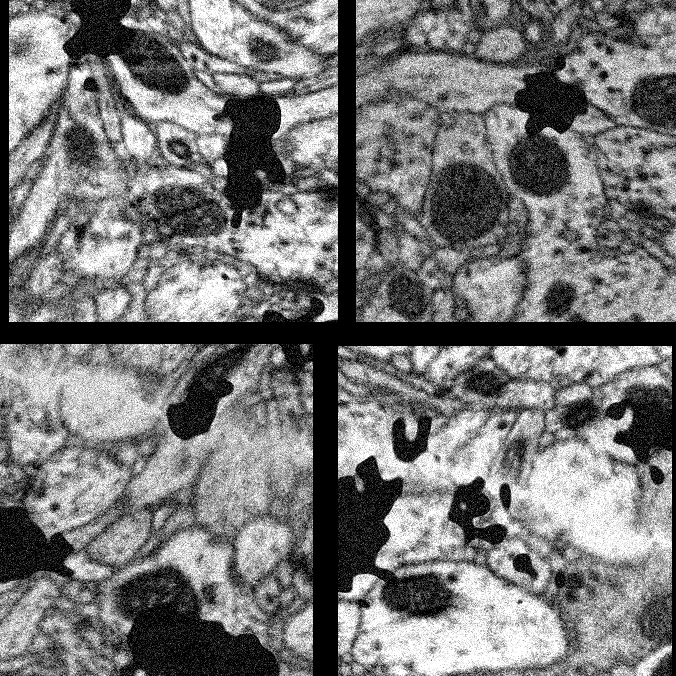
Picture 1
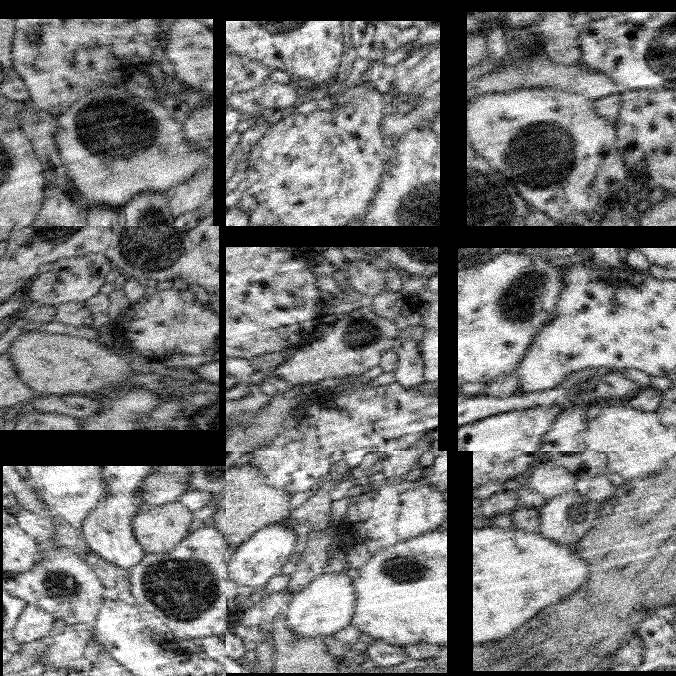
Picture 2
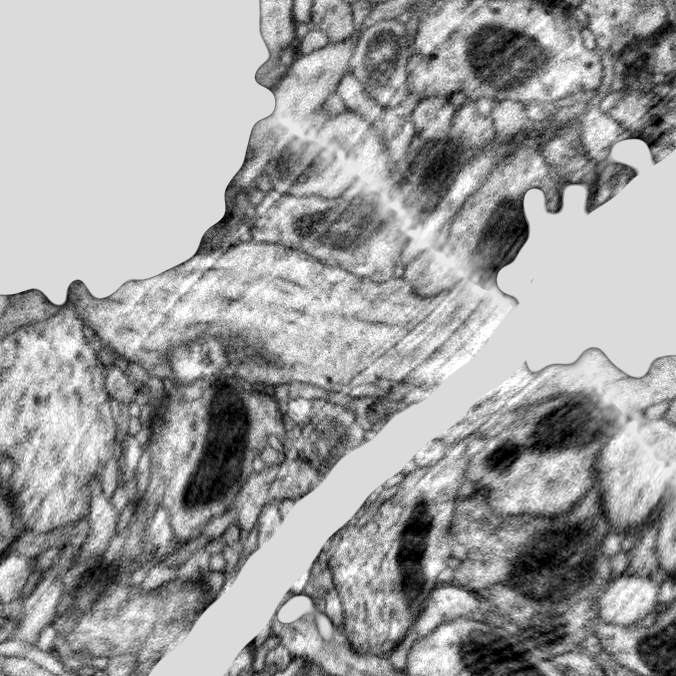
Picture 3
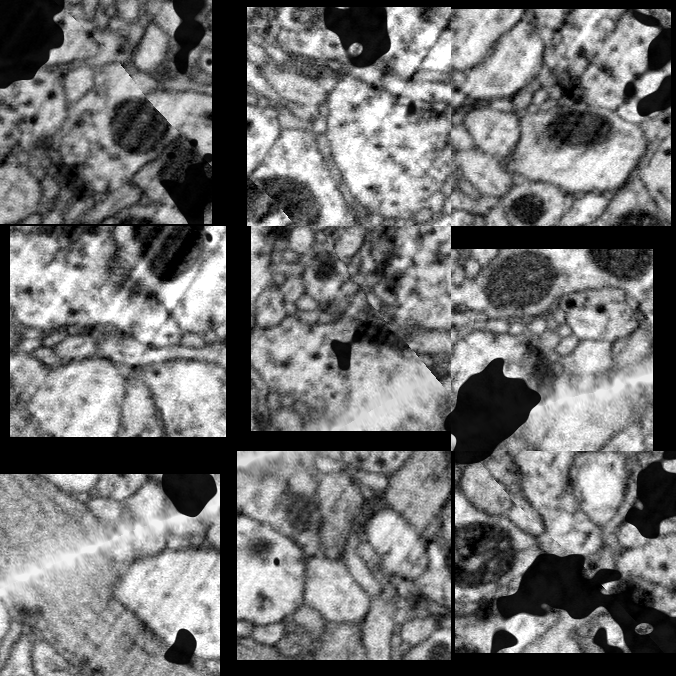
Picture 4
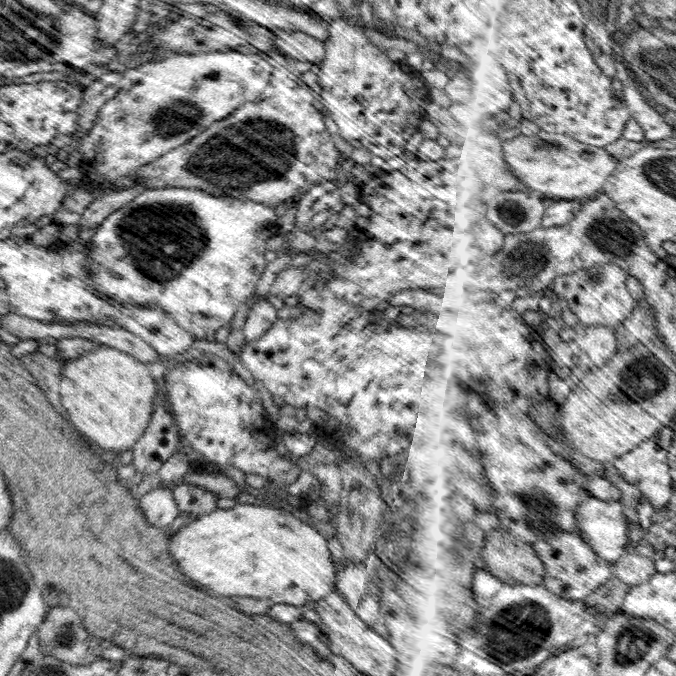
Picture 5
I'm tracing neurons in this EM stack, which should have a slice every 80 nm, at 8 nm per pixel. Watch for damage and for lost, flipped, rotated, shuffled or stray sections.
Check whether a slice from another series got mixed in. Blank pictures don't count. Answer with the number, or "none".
3

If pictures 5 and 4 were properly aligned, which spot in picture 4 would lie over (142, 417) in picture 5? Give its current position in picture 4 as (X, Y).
(121, 415)

